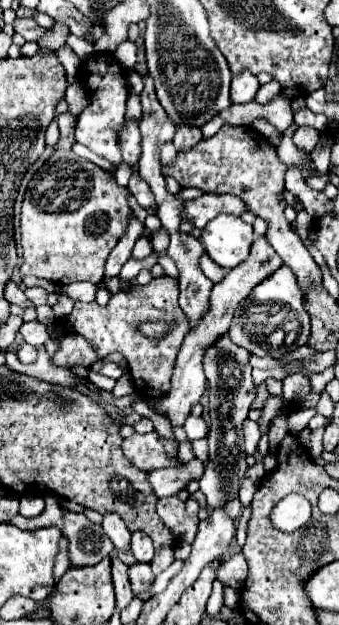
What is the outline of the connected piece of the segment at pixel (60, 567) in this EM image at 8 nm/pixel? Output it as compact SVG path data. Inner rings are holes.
M62 538L62 540L60 540L60 544L58 544L58 554L56 554L56 560L54 560L54 590L56 590L58 582L60 582L60 578L64 576L64 572L70 568L66 546L68 546L68 542Z

